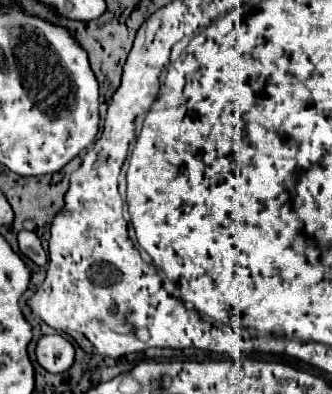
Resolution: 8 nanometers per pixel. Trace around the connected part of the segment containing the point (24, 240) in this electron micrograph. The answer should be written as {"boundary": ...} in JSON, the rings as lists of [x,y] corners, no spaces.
{"boundary":[[[21,230],[21,232],[17,234],[17,244],[19,244],[21,254],[27,256],[29,260],[33,260],[37,266],[45,266],[45,264],[47,264],[47,254],[45,254],[45,250],[41,248],[41,240],[37,238],[35,232]]]}

